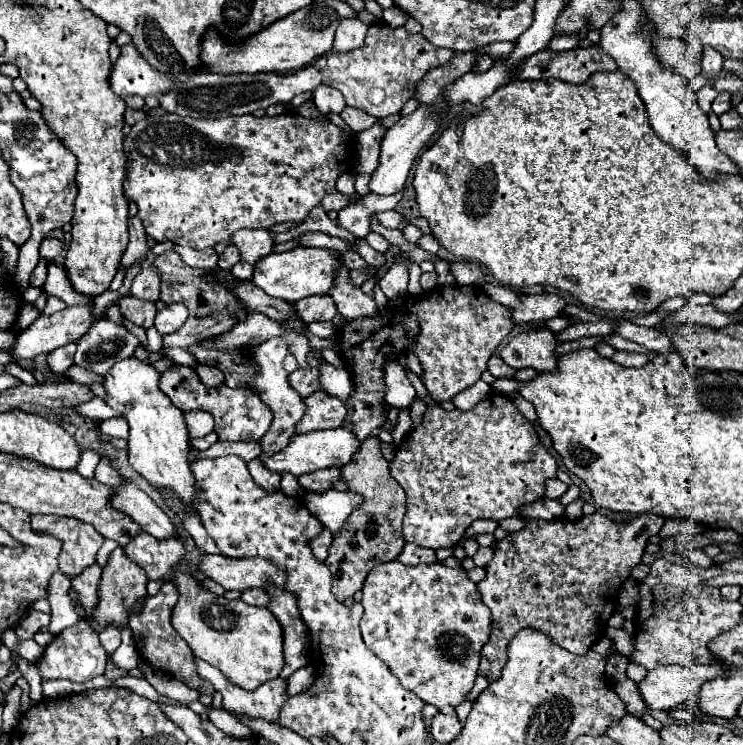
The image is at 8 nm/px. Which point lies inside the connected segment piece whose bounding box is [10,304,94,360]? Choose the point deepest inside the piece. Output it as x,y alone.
48,332

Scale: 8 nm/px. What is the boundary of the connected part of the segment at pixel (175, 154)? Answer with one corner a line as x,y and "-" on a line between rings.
288,112
276,118
262,116
256,118
252,114
248,116
228,116
224,120
196,120
196,118
180,118
176,114
162,114
162,116
146,116
138,124
132,126
130,134
124,138
124,154
128,156
126,164
126,178
124,178
124,196
128,202
134,202
138,206
138,216
146,228
146,234
152,236
156,242
170,240
180,246
190,246
194,250
204,250
210,246
216,246
220,240
228,240
236,230
240,228
272,228
280,222
302,222
312,206
320,204
324,194
334,192
334,182
342,172
352,172
356,166
356,156
352,152
350,134
342,128
334,126
332,122
316,122
310,118
300,116
298,112

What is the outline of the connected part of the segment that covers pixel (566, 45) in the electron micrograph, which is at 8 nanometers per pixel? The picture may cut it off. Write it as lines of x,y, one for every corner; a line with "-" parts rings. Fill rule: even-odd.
554,36
552,44
550,44
550,50
556,50
556,52
572,50
572,48
578,46
578,42
580,42
578,36

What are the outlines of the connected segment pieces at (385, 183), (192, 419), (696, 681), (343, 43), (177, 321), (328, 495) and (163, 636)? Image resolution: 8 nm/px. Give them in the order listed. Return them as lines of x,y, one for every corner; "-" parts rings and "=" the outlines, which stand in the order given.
418,108
414,114
410,114
406,118
400,118
392,128
386,130
386,134
382,138
382,144
380,144
378,168
370,176
370,184
368,184
372,194
390,196
390,194
398,194
398,192
404,190
404,182
408,178
410,168
414,166
414,160
416,160
418,152
428,144
428,140
438,130
444,116
446,114
432,114
432,112
428,112
428,108
=
186,412
184,420
186,420
188,432
190,432
192,438
206,436
214,428
214,420
212,420
212,416
208,412
=
716,662
690,668
660,666
646,674
646,678
638,684
638,692
648,710
670,710
690,700
706,680
720,672
722,668
=
354,18
354,20
342,20
340,26
338,26
338,30
336,30
332,52
344,54
344,52
360,48
364,44
366,32
368,32
368,26
362,20
358,20
358,18
=
168,304
166,308
158,310
154,318
154,326
160,334
170,334
178,330
186,322
186,308
184,304
=
328,490
324,494
306,494
306,506
320,518
320,522
332,532
340,532
348,514
362,502
360,494
=
164,582
160,592
156,596
148,596
144,606
140,610
136,610
132,616
130,616
130,628
134,632
134,642
136,642
136,648
140,652
140,656
150,664
154,666
156,670
160,672
166,672
178,680
182,680
184,684
196,688
198,692
202,694
208,694
212,696
214,694
214,688
212,684
204,682
202,678
196,676
196,666
194,666
194,654
192,650
188,648
188,644
176,634
176,630
172,628
170,624
170,616
172,616
172,608
176,606
178,602
178,590
172,582

